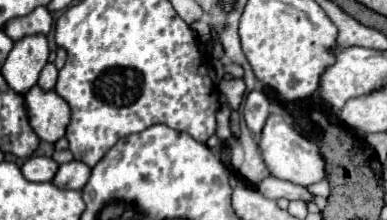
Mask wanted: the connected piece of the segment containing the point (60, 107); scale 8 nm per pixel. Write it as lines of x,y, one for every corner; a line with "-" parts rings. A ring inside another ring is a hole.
38,84
22,94
22,98
28,112
28,122
38,138
52,144
60,140
70,122
68,104
54,90
40,90

